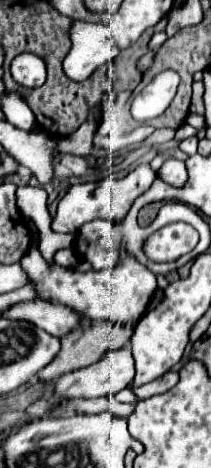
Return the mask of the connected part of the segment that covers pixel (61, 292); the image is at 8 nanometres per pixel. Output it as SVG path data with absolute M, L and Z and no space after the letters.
M30 247L26 255L20 259L22 271L28 277L28 283L34 287L38 299L60 303L70 307L74 313L90 317L90 319L110 319L120 323L140 321L146 313L146 303L150 303L150 295L156 291L156 277L142 263L124 257L118 267L110 271L74 271L60 267L56 263L48 263L38 247Z

